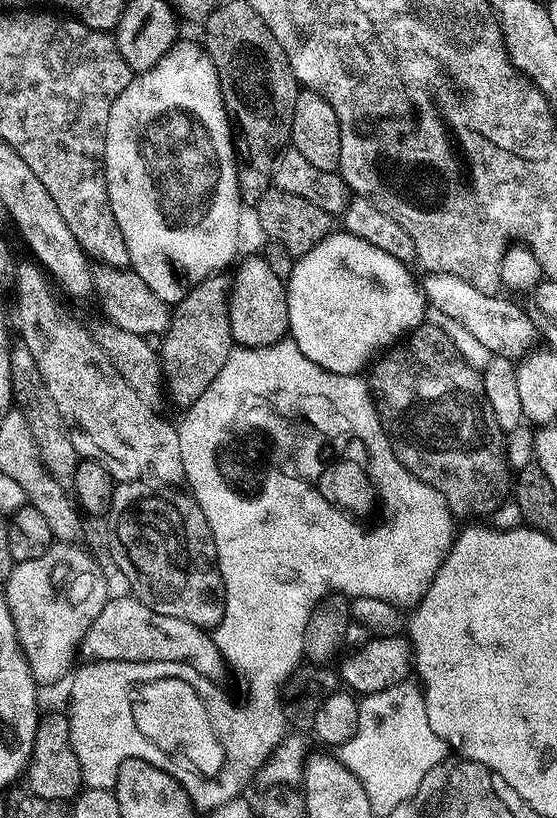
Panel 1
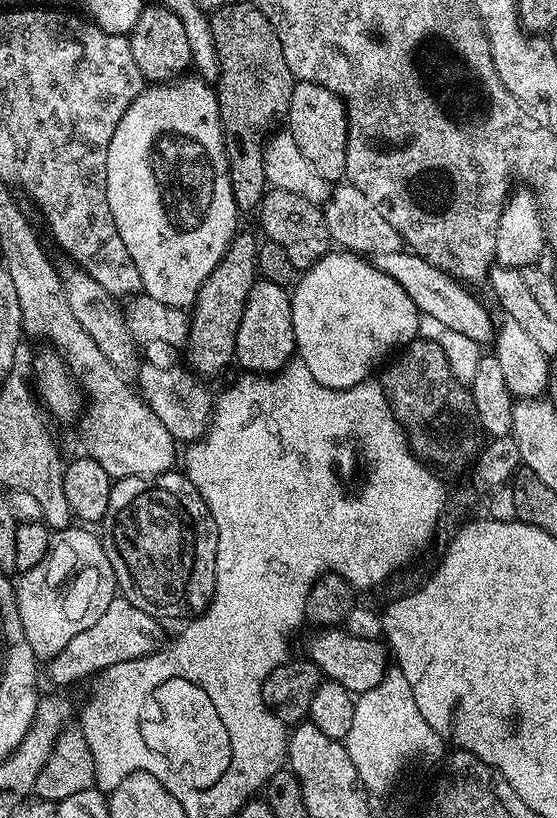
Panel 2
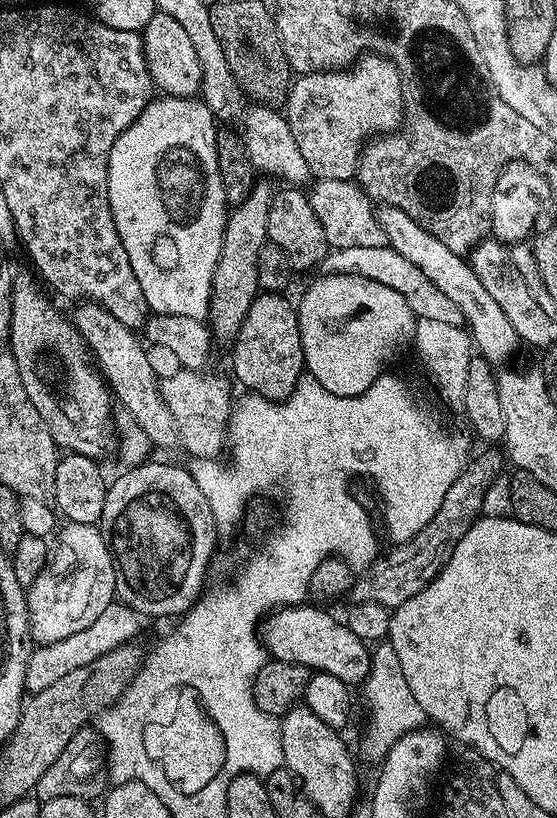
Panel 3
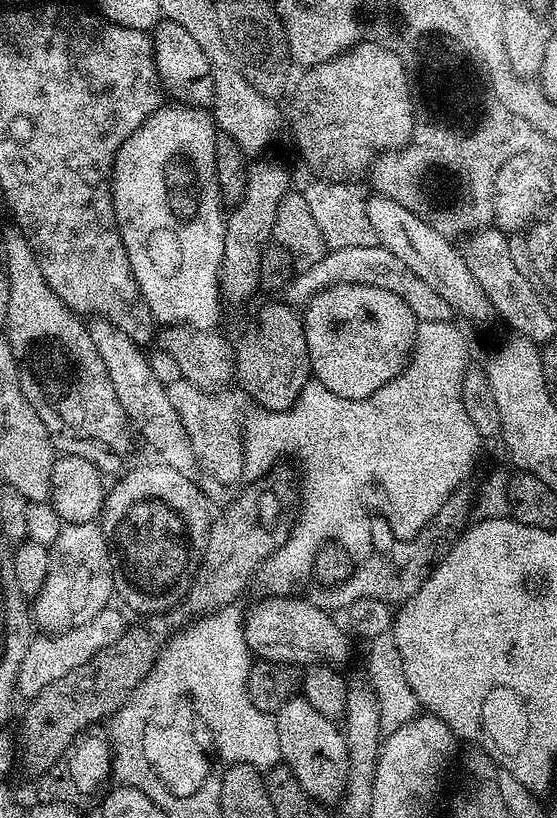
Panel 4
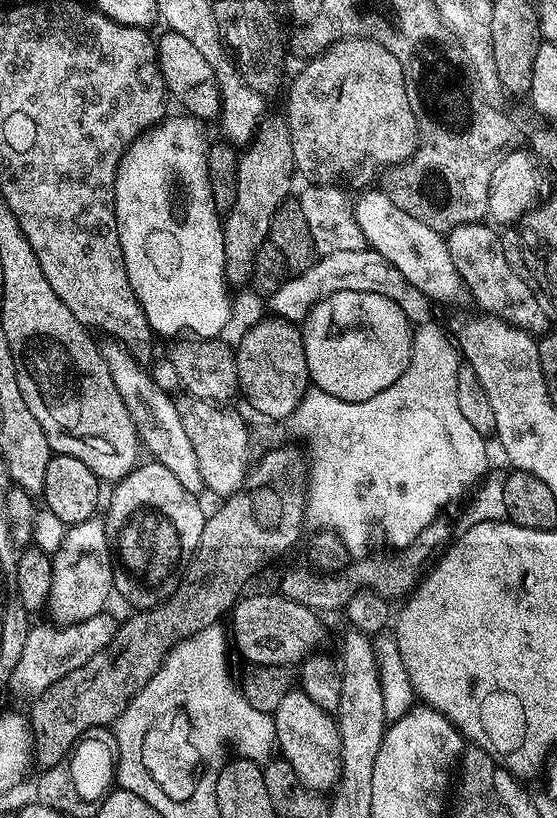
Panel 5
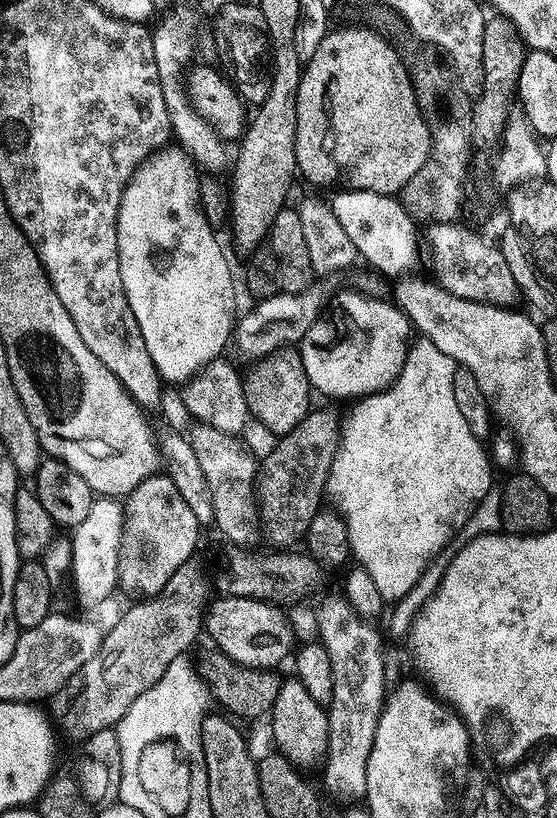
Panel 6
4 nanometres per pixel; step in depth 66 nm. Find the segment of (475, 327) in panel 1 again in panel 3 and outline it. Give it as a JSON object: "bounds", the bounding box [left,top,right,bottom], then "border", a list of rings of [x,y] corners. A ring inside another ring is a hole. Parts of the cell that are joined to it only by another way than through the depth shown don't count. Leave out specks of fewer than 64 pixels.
{"bounds":[320,244,464,326],"border":[[[387,244],[382,246],[346,246],[331,249],[320,265],[325,273],[348,273],[356,274],[362,278],[370,278],[370,282],[382,282],[382,286],[390,286],[402,298],[406,298],[406,306],[417,318],[431,318],[437,322],[446,322],[449,326],[461,326],[464,324],[464,315],[414,262],[406,262],[398,250],[388,247]]]}

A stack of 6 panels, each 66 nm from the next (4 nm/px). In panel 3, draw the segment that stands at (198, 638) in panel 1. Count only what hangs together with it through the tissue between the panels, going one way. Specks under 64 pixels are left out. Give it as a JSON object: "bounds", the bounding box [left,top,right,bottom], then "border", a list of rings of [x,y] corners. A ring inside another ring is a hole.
{"bounds":[25,602,138,693],"border":[[[113,602],[106,606],[106,610],[102,610],[102,614],[98,614],[96,621],[86,626],[86,630],[78,630],[78,634],[70,634],[70,638],[62,638],[62,642],[33,647],[26,662],[25,689],[29,693],[46,690],[46,686],[58,682],[58,678],[71,674],[81,666],[90,666],[94,658],[102,658],[102,654],[110,654],[115,648],[133,643],[137,639],[136,620],[138,621],[138,613],[133,608],[123,602]]]}

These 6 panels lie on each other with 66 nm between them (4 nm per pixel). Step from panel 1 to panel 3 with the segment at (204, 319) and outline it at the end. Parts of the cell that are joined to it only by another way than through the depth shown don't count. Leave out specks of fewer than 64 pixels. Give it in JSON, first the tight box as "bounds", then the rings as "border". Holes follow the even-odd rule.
{"bounds":[206,183,273,341],"border":[[[257,183],[255,187],[253,187],[251,194],[246,198],[246,202],[235,205],[235,207],[229,211],[228,221],[224,227],[222,250],[218,258],[218,266],[214,270],[212,289],[210,290],[210,298],[208,299],[208,315],[206,320],[210,325],[210,336],[213,341],[235,341],[236,336],[240,332],[242,322],[246,318],[246,310],[250,310],[254,298],[259,296],[262,291],[260,283],[258,282],[258,253],[262,251],[264,244],[269,243],[268,219],[270,218],[272,194],[273,189],[271,187],[267,188],[266,185]]]}

